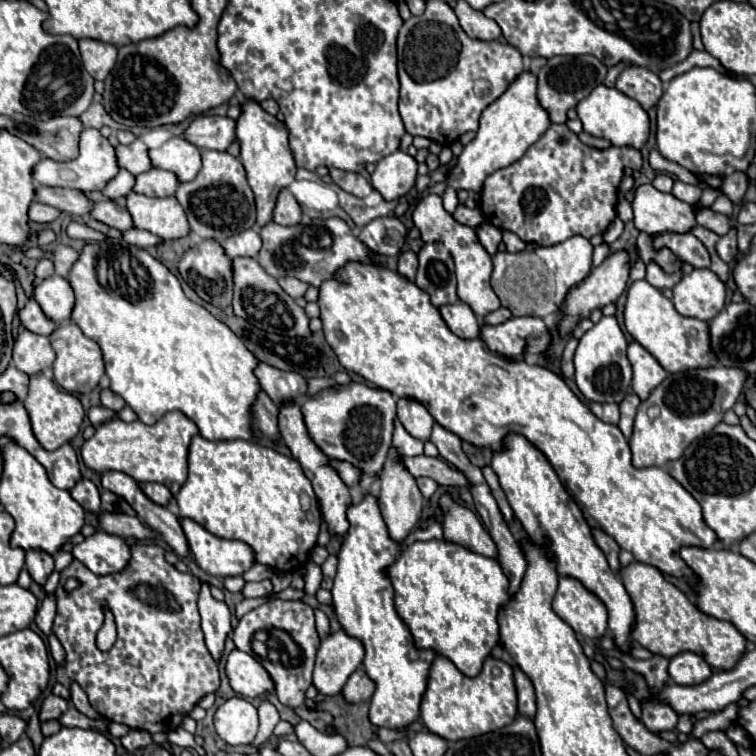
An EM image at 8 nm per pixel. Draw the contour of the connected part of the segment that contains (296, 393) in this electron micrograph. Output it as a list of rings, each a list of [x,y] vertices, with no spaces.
[[[260,361],[254,369],[254,375],[256,375],[260,387],[270,395],[270,399],[274,403],[296,401],[298,397],[306,395],[306,381],[298,373],[280,371],[280,369],[270,367]]]

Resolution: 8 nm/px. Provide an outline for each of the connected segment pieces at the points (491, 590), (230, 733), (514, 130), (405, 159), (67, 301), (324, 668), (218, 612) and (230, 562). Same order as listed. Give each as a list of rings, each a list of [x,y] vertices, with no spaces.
[[[432,539],[414,541],[404,547],[394,565],[388,567],[388,575],[394,585],[396,609],[402,621],[408,625],[418,649],[434,649],[436,653],[448,657],[464,675],[474,677],[480,673],[484,659],[498,645],[498,607],[508,599],[508,577],[504,575],[500,563],[492,557],[474,553],[458,543]]]
[[[244,697],[226,699],[214,713],[214,729],[228,745],[252,743],[258,731],[256,707]]]
[[[524,69],[510,85],[508,89],[494,101],[490,103],[480,117],[480,129],[474,137],[474,141],[470,141],[462,155],[458,157],[456,165],[452,167],[450,175],[448,175],[448,189],[444,193],[444,207],[446,211],[454,213],[456,205],[456,191],[458,189],[466,189],[466,191],[480,191],[484,179],[494,173],[496,169],[502,169],[514,161],[518,161],[526,149],[538,141],[538,137],[550,127],[550,115],[548,111],[538,103],[538,95],[536,95],[536,87],[538,87],[538,79],[534,73],[530,73],[528,69]]]
[[[398,149],[376,165],[376,171],[370,175],[370,183],[386,201],[398,199],[414,187],[416,167],[418,163],[414,157]]]
[[[52,275],[50,279],[44,279],[34,289],[34,299],[44,311],[48,319],[54,323],[64,323],[70,319],[70,311],[74,307],[74,291],[68,283],[68,279]]]
[[[344,629],[328,635],[318,649],[314,667],[314,685],[322,695],[336,695],[342,691],[346,679],[360,667],[364,659],[364,645],[350,637]]]
[[[202,583],[202,589],[198,595],[198,610],[202,617],[202,631],[206,637],[206,647],[218,661],[224,651],[224,639],[230,633],[230,609],[226,603],[216,601],[210,595],[210,587]]]
[[[182,519],[182,529],[188,537],[190,551],[196,563],[218,577],[232,577],[246,573],[256,563],[256,553],[250,545],[238,539],[222,539],[206,531],[192,519]]]

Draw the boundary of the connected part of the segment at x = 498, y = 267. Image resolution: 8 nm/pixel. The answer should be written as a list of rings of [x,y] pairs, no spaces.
[[[574,235],[564,243],[550,245],[550,247],[536,247],[526,249],[520,253],[498,251],[494,257],[494,273],[492,273],[492,287],[504,307],[512,311],[514,317],[540,317],[544,319],[550,313],[556,313],[564,303],[568,289],[580,283],[592,269],[592,243],[582,237]]]

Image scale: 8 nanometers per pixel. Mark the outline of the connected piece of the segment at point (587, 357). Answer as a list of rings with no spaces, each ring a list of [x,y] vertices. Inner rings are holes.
[[[602,317],[590,331],[586,331],[574,353],[574,381],[580,393],[588,401],[596,403],[620,403],[624,395],[630,391],[632,383],[632,367],[626,359],[626,337],[616,321],[616,317]]]

